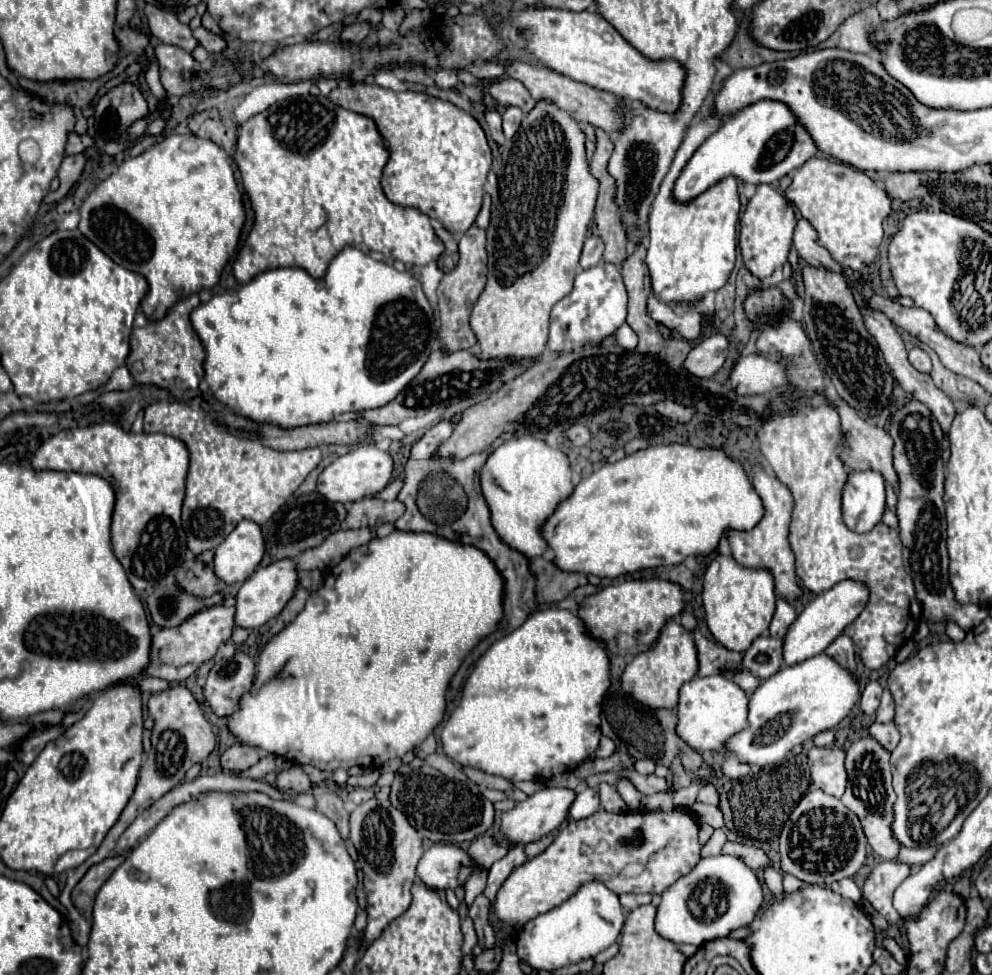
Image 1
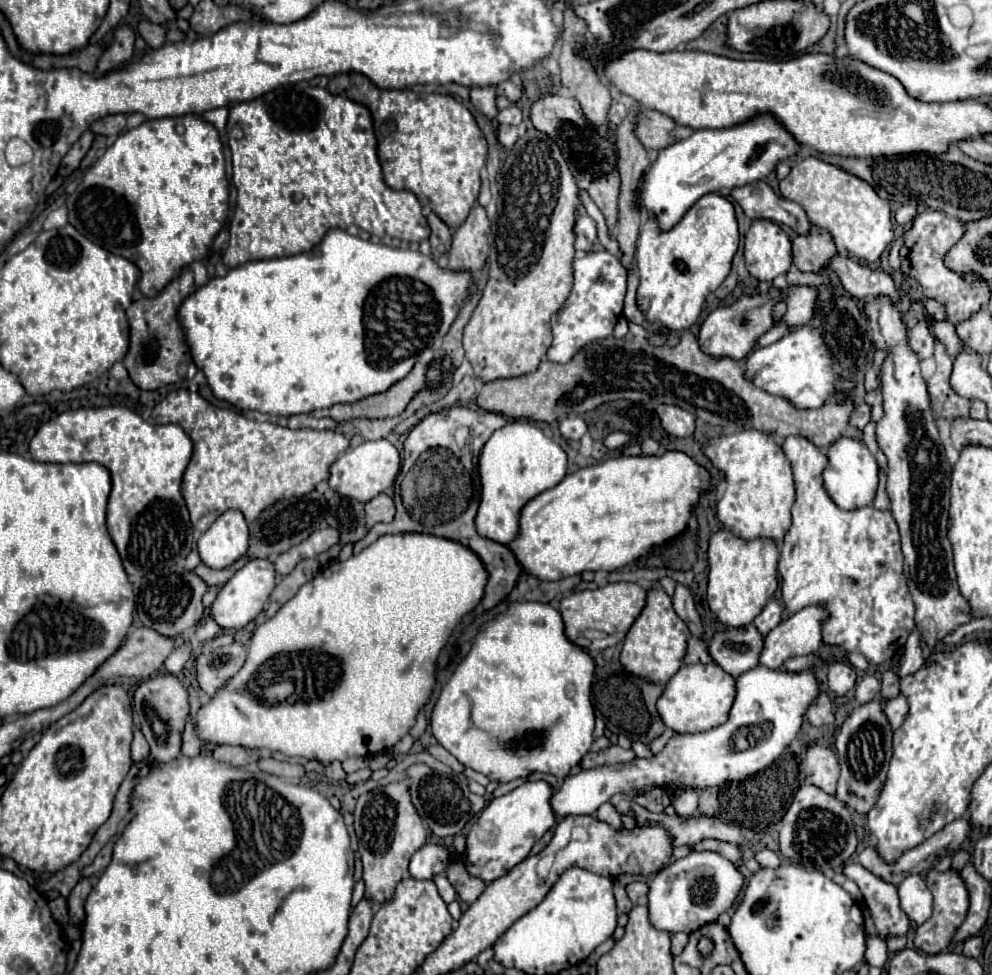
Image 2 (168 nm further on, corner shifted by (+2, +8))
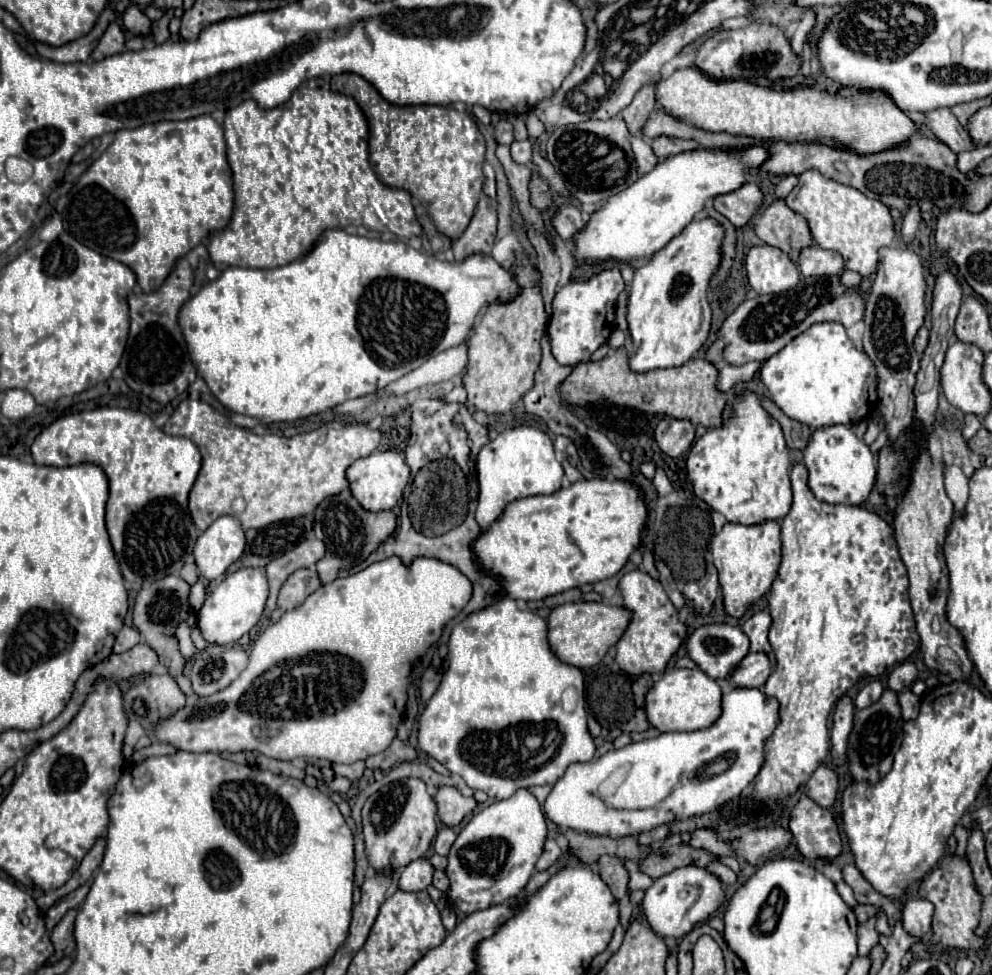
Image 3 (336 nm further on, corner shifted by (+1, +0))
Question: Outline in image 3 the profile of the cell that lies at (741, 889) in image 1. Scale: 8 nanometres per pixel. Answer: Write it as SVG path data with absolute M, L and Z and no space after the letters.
M685 866L685 868L677 868L673 872L669 872L667 876L657 878L651 888L645 890L645 898L641 902L643 912L647 916L649 926L653 928L655 934L663 936L663 938L681 938L687 932L691 932L691 928L701 922L707 920L723 902L723 886L721 882L709 874L705 868L697 868L697 866Z

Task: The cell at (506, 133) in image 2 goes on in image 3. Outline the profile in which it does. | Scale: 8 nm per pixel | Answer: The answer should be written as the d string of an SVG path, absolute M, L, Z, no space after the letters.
M529 140L523 142L513 142L511 144L511 156L517 164L531 164L533 158L533 144Z

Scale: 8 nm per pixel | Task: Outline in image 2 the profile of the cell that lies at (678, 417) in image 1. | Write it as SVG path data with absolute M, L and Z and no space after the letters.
M660 404L656 408L658 416L660 416L660 422L664 426L664 430L672 436L680 436L680 438L686 438L686 436L692 436L694 432L694 416L678 406L670 406L670 404Z

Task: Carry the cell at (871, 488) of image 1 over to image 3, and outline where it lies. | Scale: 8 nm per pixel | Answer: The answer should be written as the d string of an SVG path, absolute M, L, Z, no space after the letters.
M827 426L817 428L807 446L803 448L803 460L801 460L809 472L809 488L815 494L817 500L829 502L829 504L847 504L847 506L859 506L867 500L875 486L875 454L869 450L869 446L859 440L849 426Z

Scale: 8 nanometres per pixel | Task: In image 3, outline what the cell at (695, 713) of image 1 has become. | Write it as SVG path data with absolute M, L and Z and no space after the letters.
M699 668L667 670L645 696L647 720L659 732L693 732L709 728L721 716L721 686Z

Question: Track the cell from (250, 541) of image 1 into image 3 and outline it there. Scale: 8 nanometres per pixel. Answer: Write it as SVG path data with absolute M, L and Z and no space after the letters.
M219 516L195 542L193 556L199 574L207 580L221 578L225 570L241 558L245 534L235 516Z

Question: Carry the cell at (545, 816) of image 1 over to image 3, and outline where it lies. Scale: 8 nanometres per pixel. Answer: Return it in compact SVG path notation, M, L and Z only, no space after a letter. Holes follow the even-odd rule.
M519 790L511 798L493 802L491 806L483 808L459 832L459 836L457 836L455 844L451 846L451 852L447 856L449 862L447 862L445 874L449 878L447 896L449 896L451 904L457 910L461 910L463 914L473 914L473 912L485 910L489 906L503 904L505 900L517 898L525 890L527 882L531 880L531 874L535 870L535 862L543 850L545 836L547 836L545 816L541 812L537 798L527 790ZM483 842L491 842L491 844L487 844L489 862L493 860L499 864L497 872L493 872L493 874L473 872L473 870L465 868L461 862L461 856L459 856L463 848L471 848L471 846L477 846Z

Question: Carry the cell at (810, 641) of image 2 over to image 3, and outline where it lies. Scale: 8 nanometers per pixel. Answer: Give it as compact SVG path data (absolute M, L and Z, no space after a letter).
M763 652L757 654L747 654L735 668L735 672L731 672L729 676L729 684L731 688L761 688L765 684L765 680L771 674L771 666L769 660Z

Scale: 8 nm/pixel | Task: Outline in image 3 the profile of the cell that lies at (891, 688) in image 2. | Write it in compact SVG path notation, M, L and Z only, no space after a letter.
M903 662L889 674L889 688L895 692L903 692L909 690L915 680L917 680L917 666L913 662Z

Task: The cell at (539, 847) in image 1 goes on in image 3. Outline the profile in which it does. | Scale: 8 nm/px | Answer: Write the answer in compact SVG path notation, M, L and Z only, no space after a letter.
M547 840L545 848L543 848L543 854L537 862L537 870L547 870L551 864L557 862L559 856L561 856L561 848L555 844L555 840Z

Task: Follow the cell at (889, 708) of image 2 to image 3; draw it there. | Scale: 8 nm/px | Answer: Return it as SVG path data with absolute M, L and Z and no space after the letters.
M905 690L905 692L899 694L903 720L911 720L911 718L915 718L919 714L919 702L921 702L921 698L915 696L911 690Z

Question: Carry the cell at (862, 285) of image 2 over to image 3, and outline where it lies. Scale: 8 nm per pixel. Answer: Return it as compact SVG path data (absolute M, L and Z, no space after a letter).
M817 246L803 248L797 264L803 276L833 276L843 270L843 258L837 252Z

